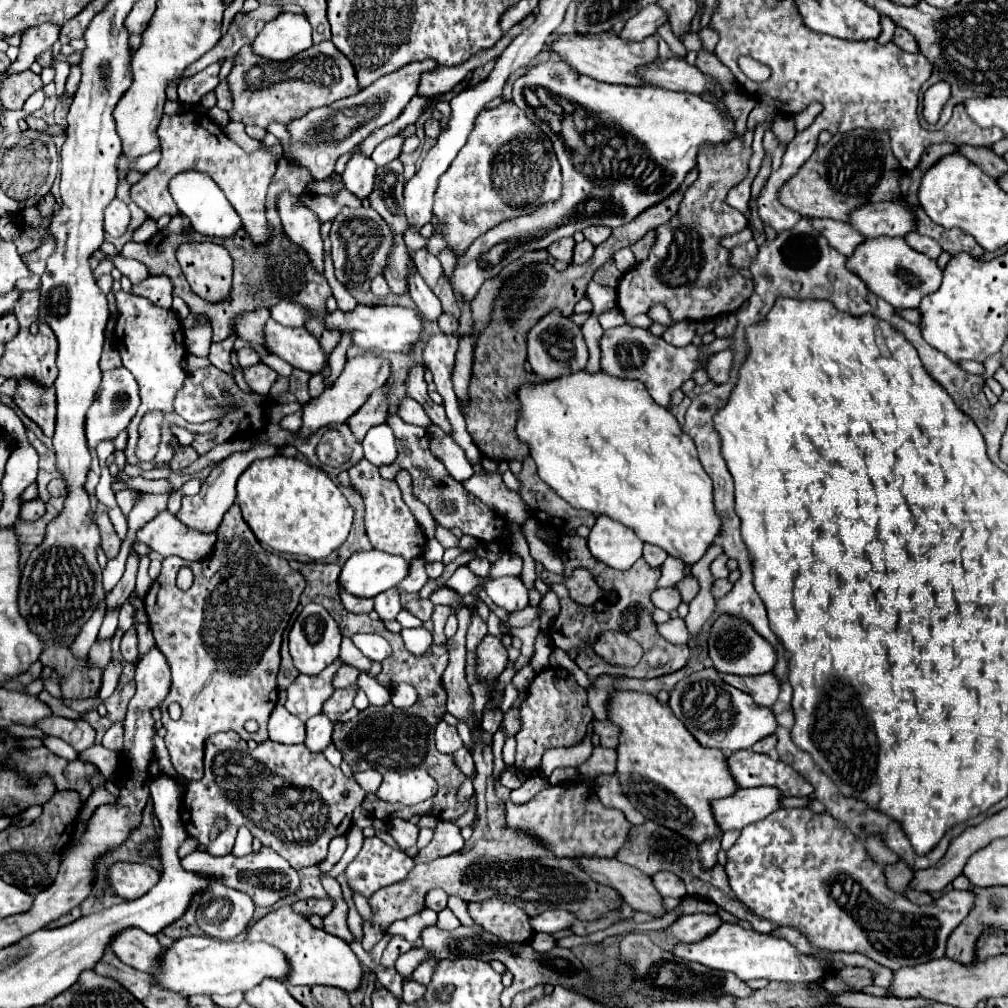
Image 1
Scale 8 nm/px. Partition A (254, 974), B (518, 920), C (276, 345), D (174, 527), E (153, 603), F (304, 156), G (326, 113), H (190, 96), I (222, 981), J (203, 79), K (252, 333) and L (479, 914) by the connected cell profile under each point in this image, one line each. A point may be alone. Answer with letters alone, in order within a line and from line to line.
A I
B L
C
D
E
F G
H J
K

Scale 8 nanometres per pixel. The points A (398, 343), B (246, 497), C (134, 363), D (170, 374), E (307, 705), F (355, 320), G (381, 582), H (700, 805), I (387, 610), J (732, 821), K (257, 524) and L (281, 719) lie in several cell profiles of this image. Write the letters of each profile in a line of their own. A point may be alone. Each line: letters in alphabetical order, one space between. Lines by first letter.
A F
B K
C D
E
G
H
I
J
L

